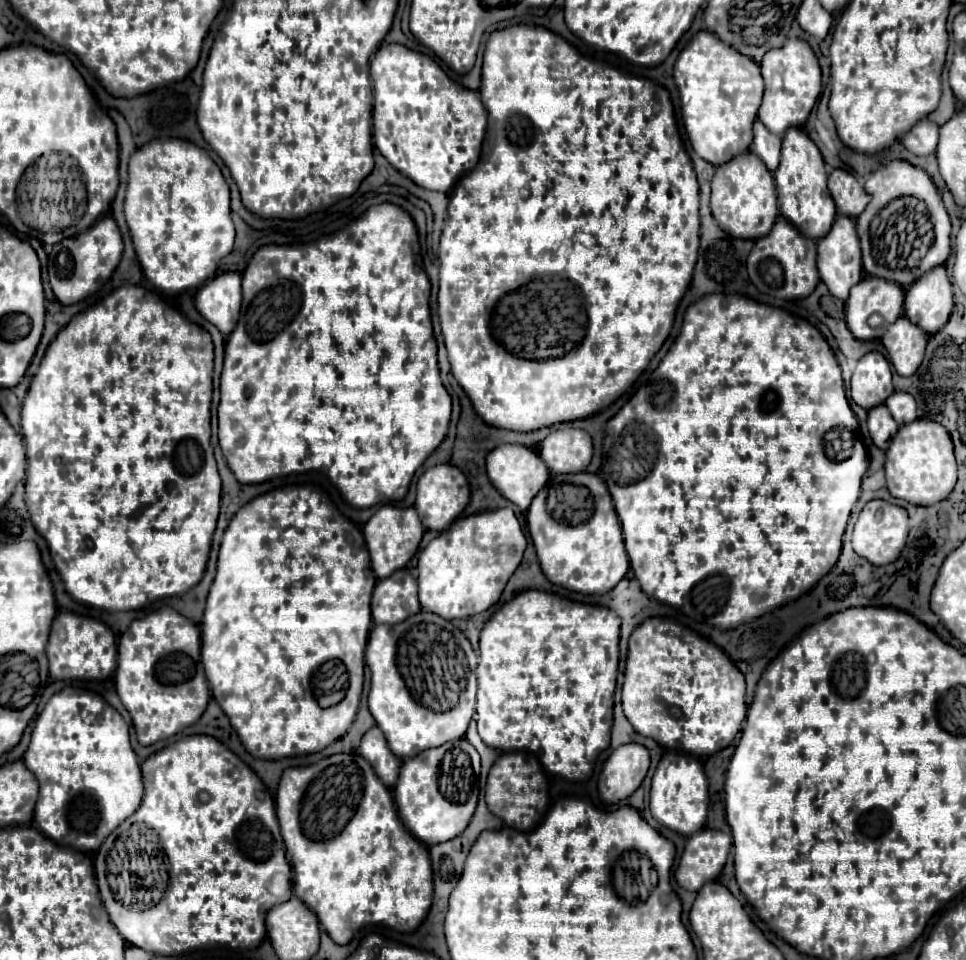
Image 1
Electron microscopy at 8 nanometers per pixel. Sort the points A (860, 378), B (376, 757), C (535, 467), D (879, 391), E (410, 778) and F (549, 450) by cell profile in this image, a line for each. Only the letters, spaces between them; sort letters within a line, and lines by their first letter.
A D
B
C
E
F

